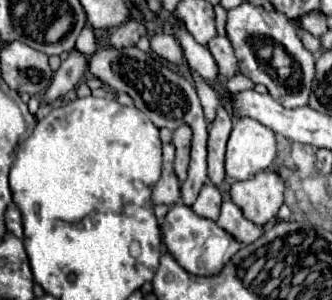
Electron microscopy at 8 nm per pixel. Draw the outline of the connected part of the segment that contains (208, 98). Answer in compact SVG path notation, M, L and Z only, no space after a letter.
M193 74L193 78L195 78L195 86L197 86L197 94L199 94L201 106L203 106L203 110L205 110L205 120L211 124L211 122L215 120L217 108L219 108L219 104L221 104L219 94L217 94L209 84L205 84L203 78L199 78L197 74Z

